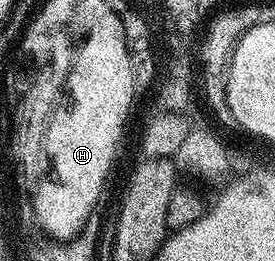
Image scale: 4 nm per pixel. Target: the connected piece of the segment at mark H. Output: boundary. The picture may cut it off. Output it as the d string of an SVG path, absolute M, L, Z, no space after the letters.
M101 20L101 24L97 24L96 30L93 31L93 36L89 36L89 44L85 44L85 98L72 101L69 110L64 113L58 113L56 120L53 120L53 128L49 128L49 152L53 156L53 182L45 184L45 188L41 188L41 196L31 207L34 214L37 216L37 222L42 231L52 238L72 238L77 235L88 215L98 207L97 199L101 196L101 191L105 188L105 179L109 176L109 171L113 168L113 159L117 156L117 146L122 143L121 135L123 134L123 122L131 117L131 111L126 107L129 103L129 98L135 94L133 86L133 57L129 55L129 45L125 42L125 20Z

